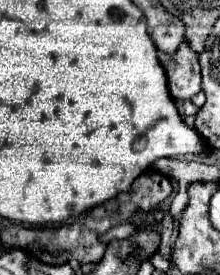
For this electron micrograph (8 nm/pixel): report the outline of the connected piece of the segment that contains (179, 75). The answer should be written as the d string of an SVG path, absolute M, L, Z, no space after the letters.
M180 43L174 55L158 53L158 59L166 71L168 91L172 99L192 99L202 89L198 53L194 53L186 43Z

